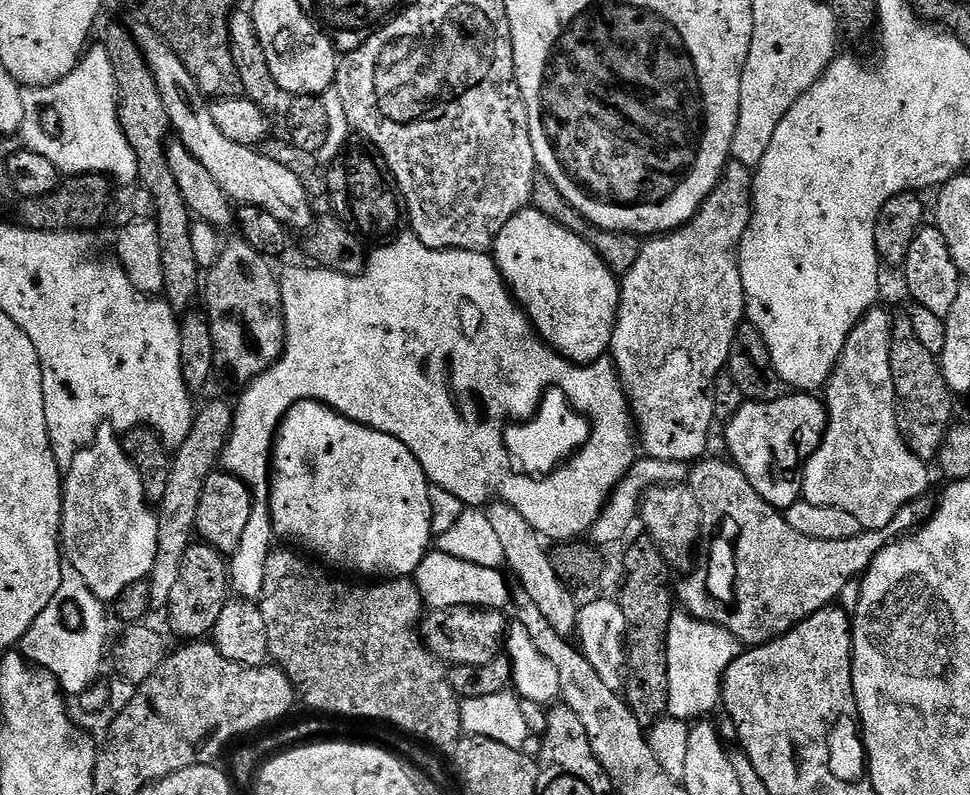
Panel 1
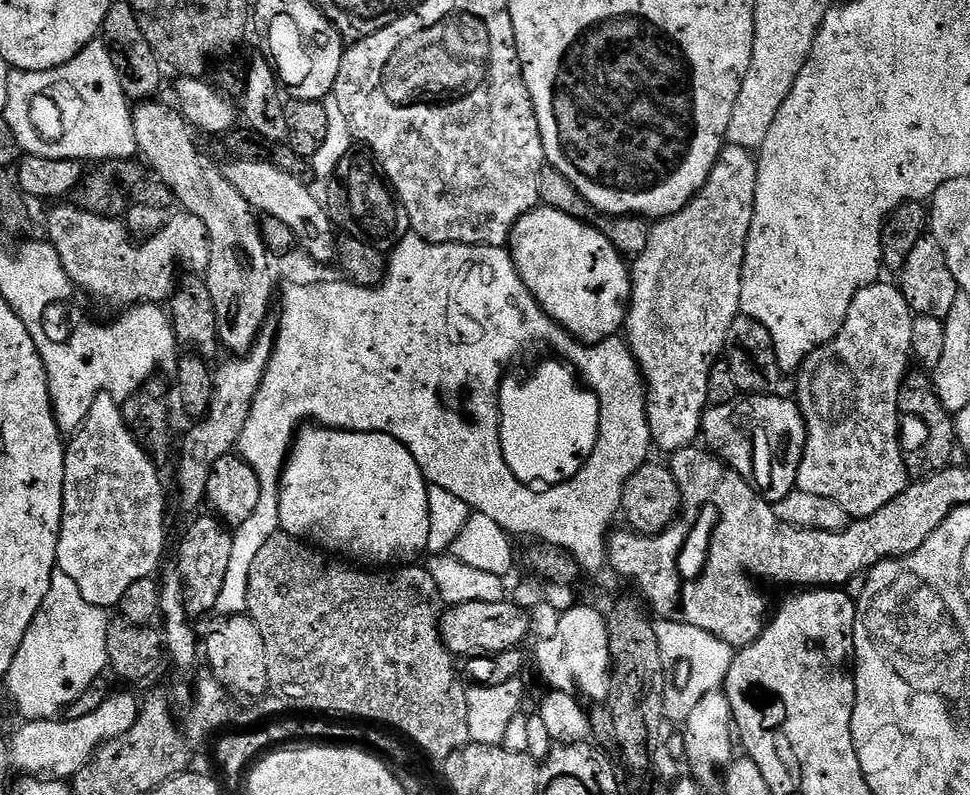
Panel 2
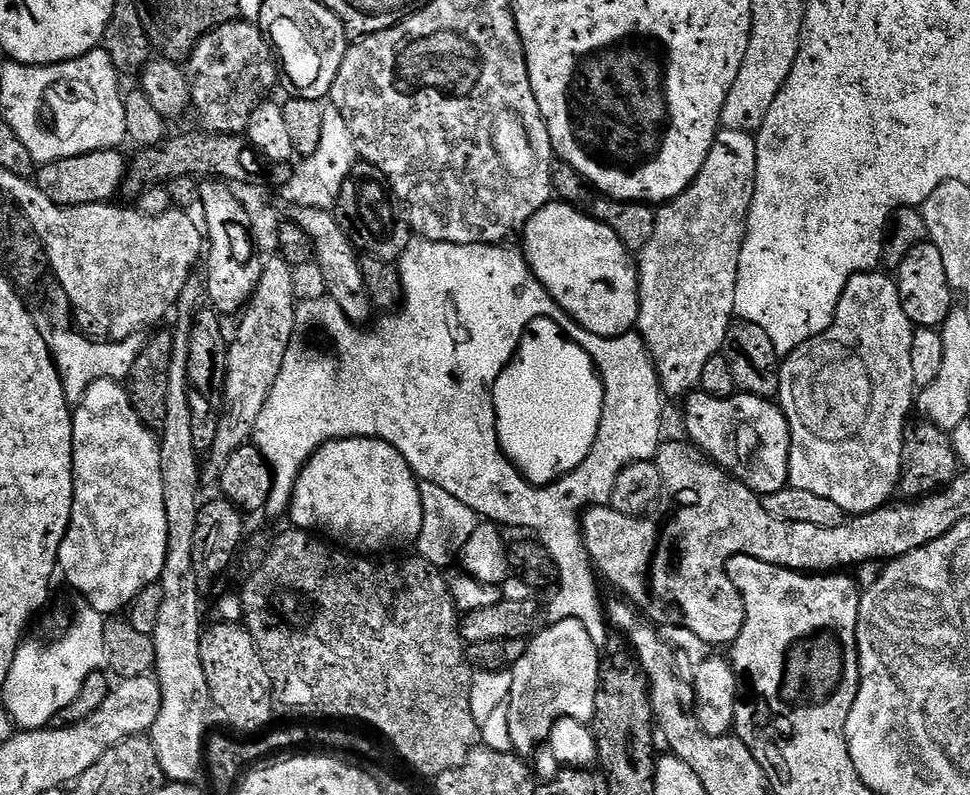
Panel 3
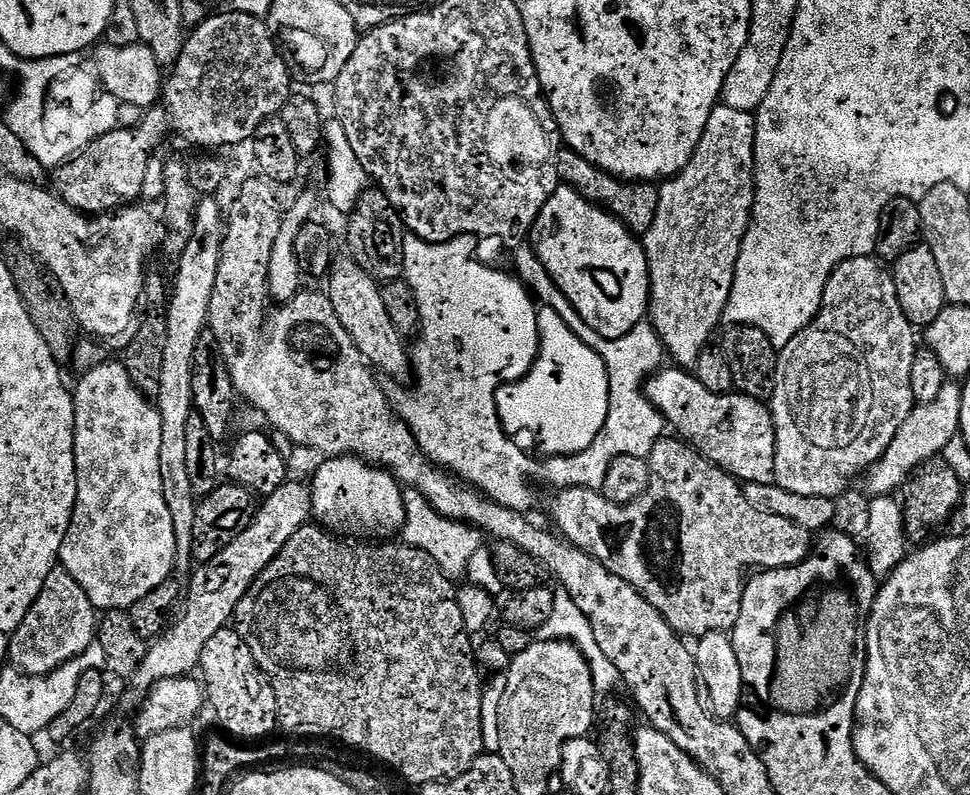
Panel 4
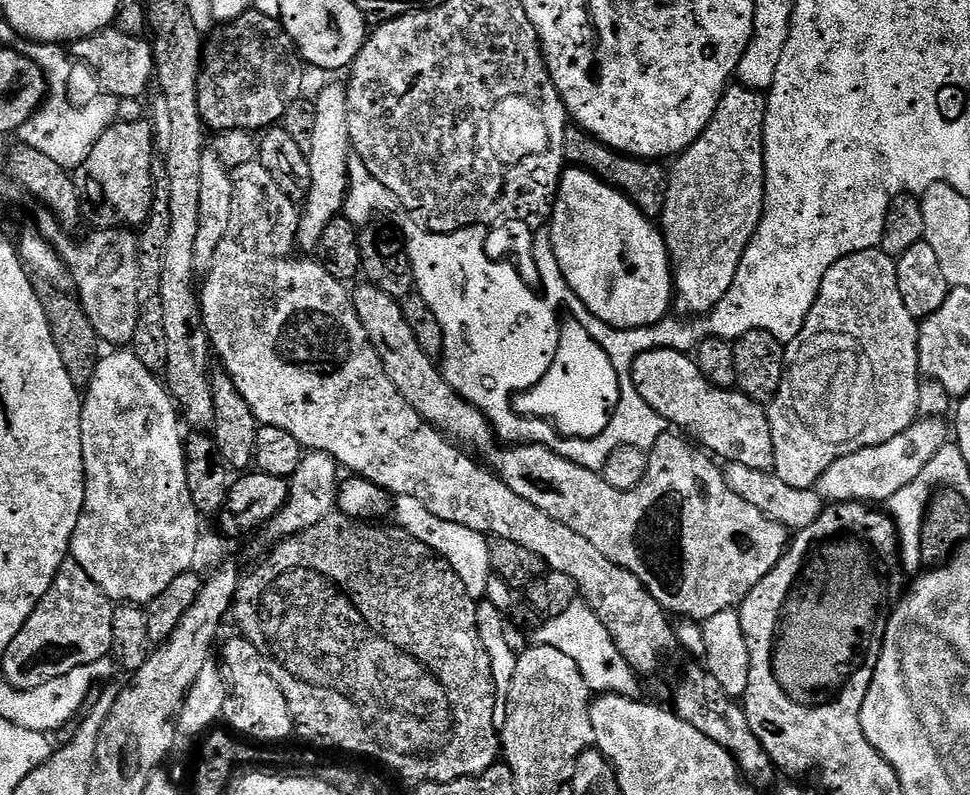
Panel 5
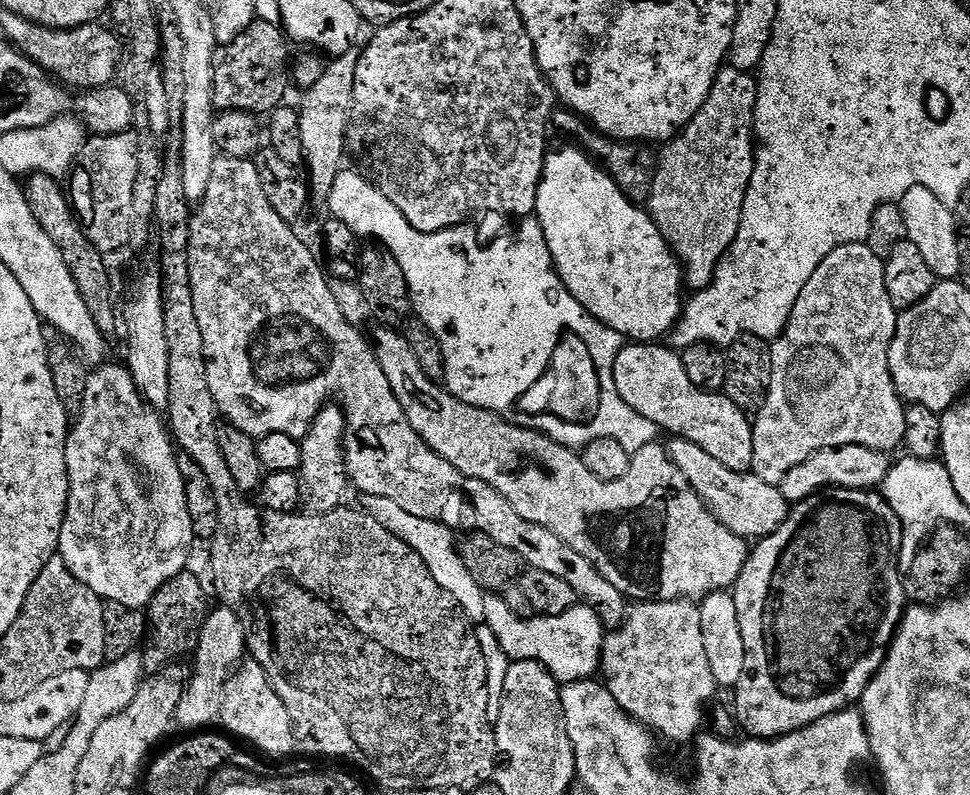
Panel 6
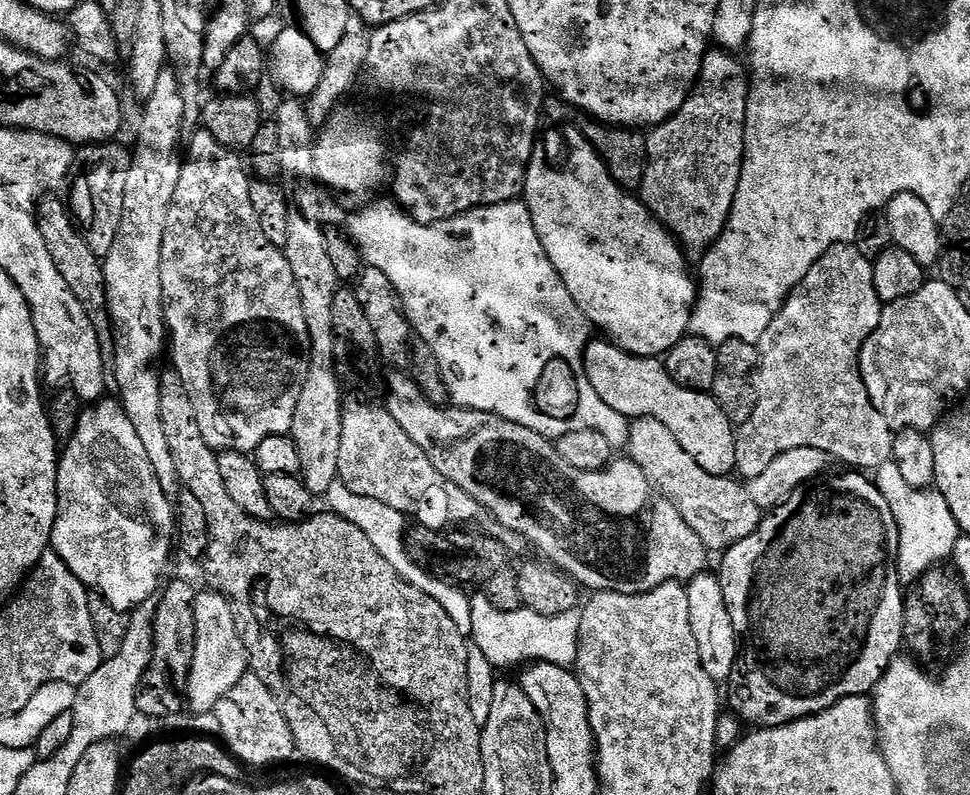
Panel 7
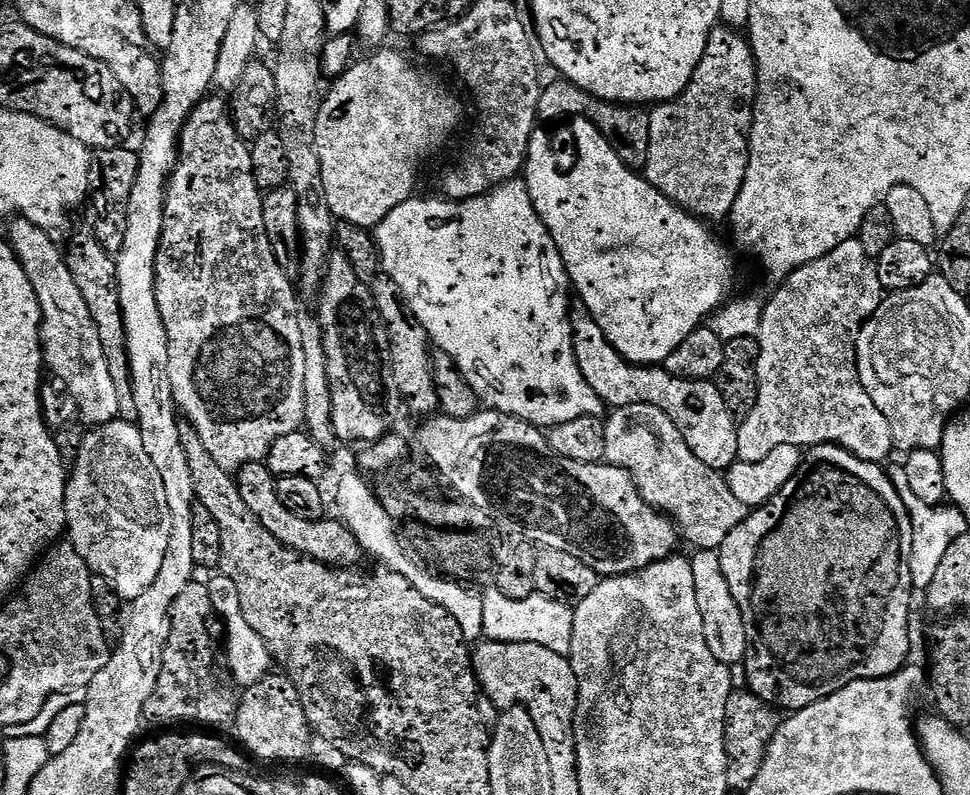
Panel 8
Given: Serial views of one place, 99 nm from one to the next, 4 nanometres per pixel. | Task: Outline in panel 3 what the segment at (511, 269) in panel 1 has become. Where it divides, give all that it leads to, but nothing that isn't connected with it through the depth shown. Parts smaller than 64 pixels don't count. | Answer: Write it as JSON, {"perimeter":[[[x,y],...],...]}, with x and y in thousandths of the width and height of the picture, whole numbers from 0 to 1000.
{"perimeter":[[[580,254],[564,257],[551,274],[541,279],[538,288],[538,316],[544,330],[544,338],[553,346],[553,353],[567,370],[572,380],[593,408],[598,408],[608,420],[622,424],[645,421],[656,413],[660,394],[660,350],[653,318],[629,289],[612,274],[600,269],[595,262]]]}

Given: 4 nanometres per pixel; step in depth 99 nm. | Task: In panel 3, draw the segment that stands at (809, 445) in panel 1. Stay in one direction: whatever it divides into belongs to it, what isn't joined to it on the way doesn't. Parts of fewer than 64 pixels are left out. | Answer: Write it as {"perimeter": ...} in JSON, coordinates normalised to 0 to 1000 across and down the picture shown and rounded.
{"perimeter":[[[726,491],[710,493],[704,504],[705,538],[709,542],[707,548],[731,579],[741,584],[747,594],[758,599],[774,619],[787,626],[813,613],[814,541],[807,518],[795,502],[770,496],[758,497],[741,503],[738,498],[729,498]]]}

